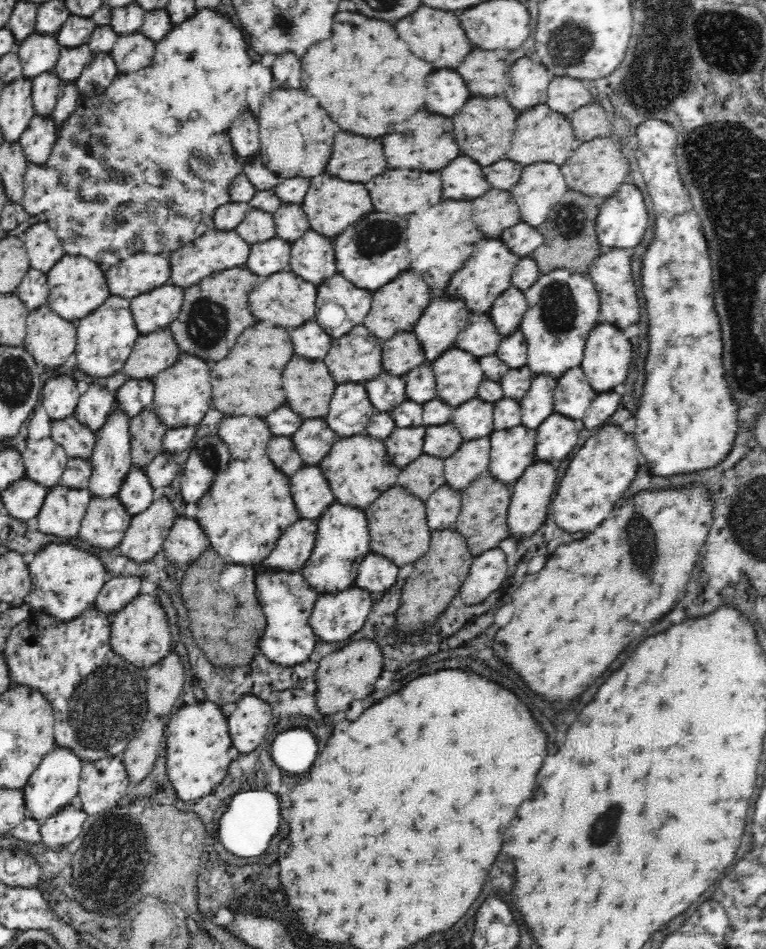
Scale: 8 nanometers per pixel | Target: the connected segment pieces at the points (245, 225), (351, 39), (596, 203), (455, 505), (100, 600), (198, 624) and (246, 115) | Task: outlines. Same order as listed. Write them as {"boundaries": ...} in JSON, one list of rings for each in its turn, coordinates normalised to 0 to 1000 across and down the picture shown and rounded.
{"boundaries":[[[[326,219],[319,232],[307,240],[316,253],[324,257],[345,255],[362,249],[358,229],[351,223]]],[[[441,13],[441,17],[436,17],[433,42],[410,46],[410,51],[399,55],[399,61],[394,61],[394,95],[415,103],[418,112],[433,122],[439,131],[444,131],[449,139],[493,145],[493,143],[517,139],[514,133],[533,126],[538,120],[551,115],[561,117],[556,114],[556,101],[561,95],[559,80],[564,76],[567,72],[559,65],[543,61],[533,53],[533,46],[520,42],[514,30],[507,23],[480,21],[473,15]]],[[[742,200],[718,226],[713,236],[702,238],[702,244],[710,250],[710,255],[693,270],[702,276],[708,290],[718,289],[731,283],[744,285],[747,288],[768,290],[774,276],[790,264],[779,248],[779,230],[789,211],[770,209],[760,203]]],[[[585,512],[572,514],[556,527],[556,542],[561,558],[585,558],[595,552],[602,538],[602,517],[587,516]]],[[[178,607],[148,608],[134,615],[120,634],[121,641],[142,652],[151,651],[151,647],[181,627],[183,614]]],[[[275,577],[256,592],[242,600],[236,615],[236,628],[251,655],[251,668],[258,683],[270,691],[277,702],[305,706],[308,702],[324,702],[339,688],[338,679],[346,669],[349,655],[337,634],[334,597],[320,595],[321,607],[303,617],[290,617],[290,605],[298,593]]],[[[317,118],[296,139],[308,164],[321,171],[338,163],[337,130],[326,118]]]]}

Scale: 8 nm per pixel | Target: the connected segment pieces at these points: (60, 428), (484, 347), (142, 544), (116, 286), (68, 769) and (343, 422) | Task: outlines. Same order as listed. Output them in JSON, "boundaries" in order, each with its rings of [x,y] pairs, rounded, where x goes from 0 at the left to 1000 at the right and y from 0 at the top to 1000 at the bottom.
{"boundaries":[[[[99,439],[69,445],[68,460],[85,472],[91,484],[117,487],[127,467],[125,456],[107,448]]],[[[612,332],[608,346],[598,352],[595,365],[623,378],[648,373],[655,354],[638,332]]],[[[217,524],[205,526],[188,542],[171,546],[166,562],[154,577],[155,584],[180,594],[192,593],[209,582],[232,546]]],[[[175,267],[136,285],[138,297],[149,312],[174,315],[204,301],[219,299],[222,280],[214,270]]],[[[76,788],[60,796],[50,807],[50,811],[42,816],[29,832],[35,862],[54,866],[78,857],[85,849],[91,848],[91,845],[103,837],[106,807],[106,801],[84,788]]],[[[444,405],[431,424],[426,438],[428,449],[441,459],[462,459],[475,453],[488,436],[488,428],[480,424],[478,409],[473,405]]]]}

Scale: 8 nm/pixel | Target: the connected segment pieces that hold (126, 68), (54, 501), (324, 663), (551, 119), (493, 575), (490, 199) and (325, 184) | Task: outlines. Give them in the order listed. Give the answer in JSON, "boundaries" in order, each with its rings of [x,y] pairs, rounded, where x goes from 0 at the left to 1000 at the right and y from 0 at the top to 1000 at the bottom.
{"boundaries":[[[[185,35],[153,40],[145,55],[154,78],[168,79],[197,71],[202,58],[202,44]]],[[[70,513],[65,516],[60,529],[50,544],[51,561],[68,564],[70,568],[99,569],[110,544],[119,529],[119,522],[111,516],[85,516]]],[[[470,674],[449,681],[446,685],[418,695],[413,706],[413,746],[420,754],[449,750],[462,738],[473,738],[488,725],[491,714],[499,708],[499,687],[488,677]]],[[[710,109],[702,114],[695,114],[692,118],[678,120],[675,126],[676,135],[671,139],[668,156],[661,162],[663,169],[676,171],[681,175],[692,175],[700,171],[721,171],[730,176],[743,170],[755,151],[747,132],[739,122],[721,116],[714,109]]],[[[644,577],[636,580],[623,587],[619,587],[614,595],[611,607],[601,619],[601,628],[608,639],[629,636],[642,624],[646,624],[655,617],[658,611],[662,609],[663,599],[661,596],[661,585],[655,579]]],[[[640,200],[624,211],[616,211],[619,234],[637,251],[650,251],[661,240],[681,234],[676,217],[666,202]]],[[[420,183],[413,185],[410,190],[405,190],[405,198],[399,202],[399,209],[394,213],[394,221],[399,223],[407,242],[413,242],[415,247],[423,247],[428,251],[441,249],[454,236],[467,234],[478,221],[486,223],[486,215],[483,215],[483,207],[475,200],[475,194],[465,194],[465,192],[449,192],[439,185],[431,183]]]]}

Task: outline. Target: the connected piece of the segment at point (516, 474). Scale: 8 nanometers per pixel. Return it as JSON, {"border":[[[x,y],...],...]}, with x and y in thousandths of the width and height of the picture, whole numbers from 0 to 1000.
{"border":[[[680,447],[663,453],[646,453],[640,459],[640,487],[638,498],[641,503],[650,506],[658,513],[667,514],[681,504],[687,493],[697,487],[697,472],[700,472],[700,455],[692,455]]]}

